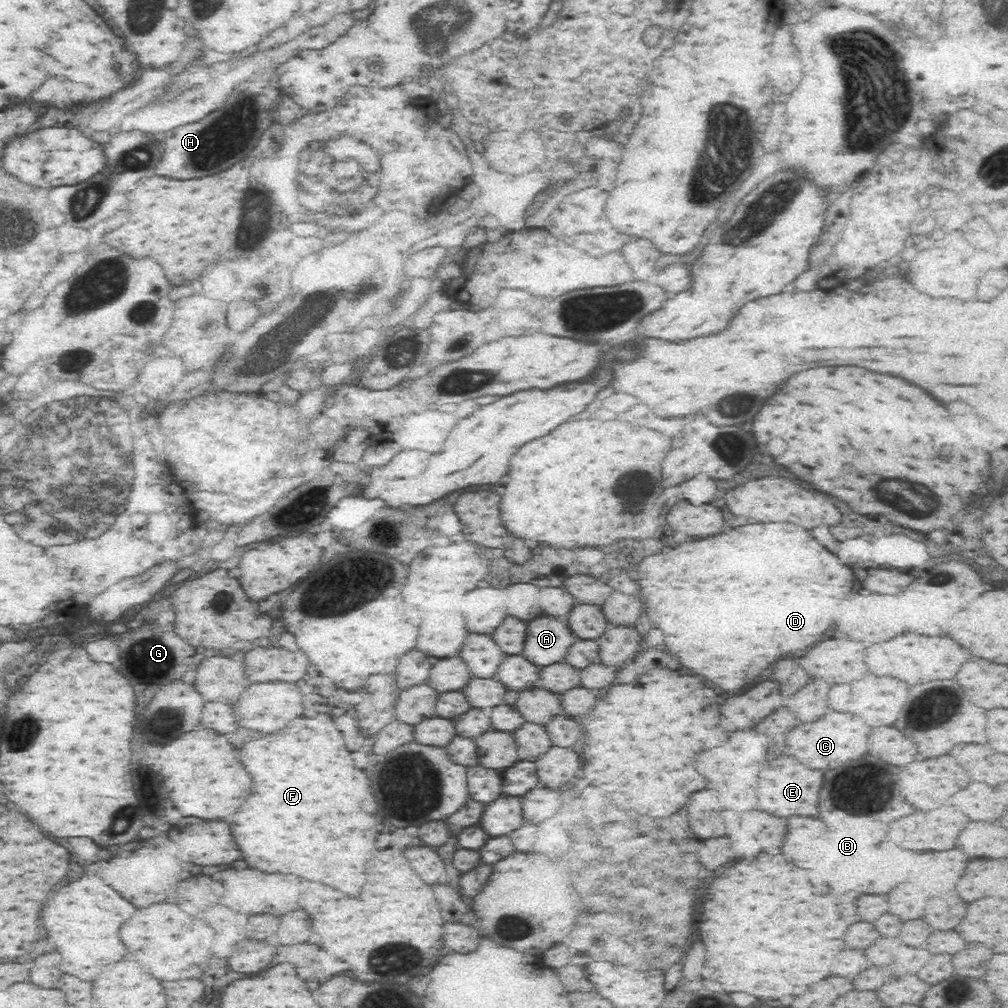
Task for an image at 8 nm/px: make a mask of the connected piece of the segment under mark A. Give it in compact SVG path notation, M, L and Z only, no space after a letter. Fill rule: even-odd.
M532 618L526 621L526 642L524 642L524 658L538 666L548 666L564 660L570 644L576 642L570 628L558 618Z

